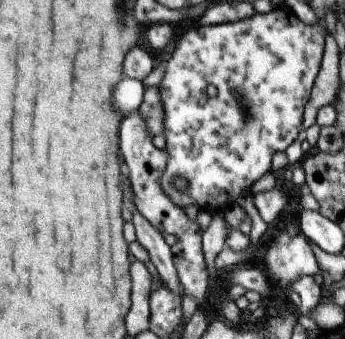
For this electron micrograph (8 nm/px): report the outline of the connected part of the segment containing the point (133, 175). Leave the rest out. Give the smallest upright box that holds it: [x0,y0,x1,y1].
[118,109,209,309]

